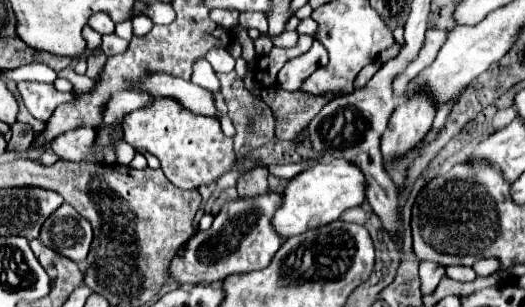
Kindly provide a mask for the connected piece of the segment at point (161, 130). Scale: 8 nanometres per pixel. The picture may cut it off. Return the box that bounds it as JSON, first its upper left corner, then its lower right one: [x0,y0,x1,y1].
[123,98,237,190]

